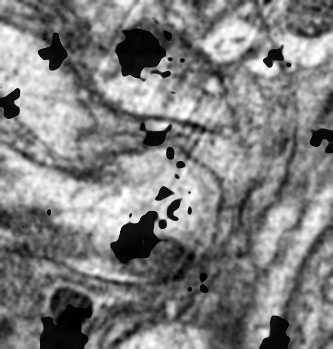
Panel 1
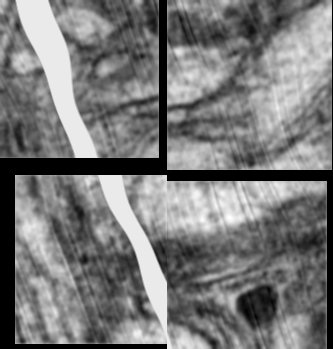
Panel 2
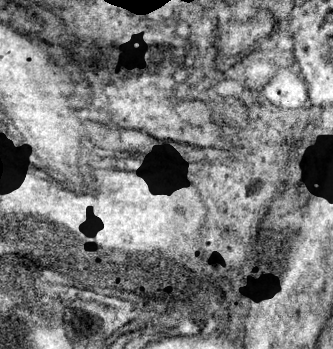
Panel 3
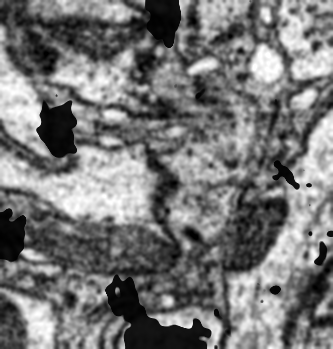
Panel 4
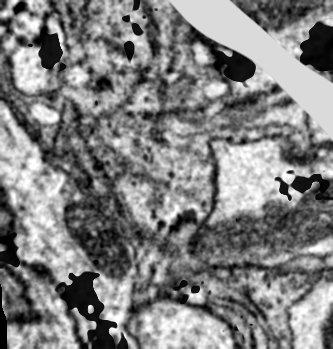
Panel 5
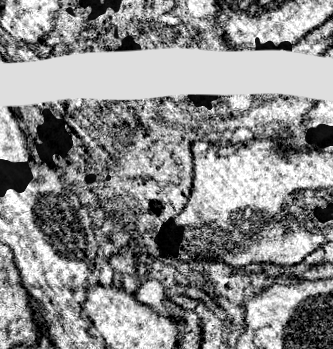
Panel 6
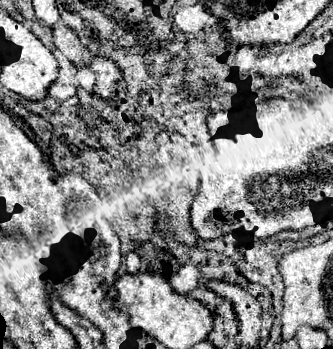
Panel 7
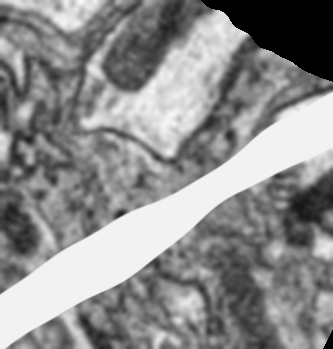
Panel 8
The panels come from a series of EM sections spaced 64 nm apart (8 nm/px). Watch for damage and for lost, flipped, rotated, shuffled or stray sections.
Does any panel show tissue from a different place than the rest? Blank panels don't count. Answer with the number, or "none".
none

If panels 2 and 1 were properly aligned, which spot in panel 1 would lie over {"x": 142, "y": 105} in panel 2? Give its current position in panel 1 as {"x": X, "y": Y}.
{"x": 179, "y": 126}

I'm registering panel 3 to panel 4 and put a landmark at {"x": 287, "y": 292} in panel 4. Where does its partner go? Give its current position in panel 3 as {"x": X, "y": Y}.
{"x": 304, "y": 317}

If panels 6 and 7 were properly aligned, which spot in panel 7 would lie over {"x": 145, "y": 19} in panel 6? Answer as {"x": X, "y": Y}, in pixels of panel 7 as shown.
{"x": 140, "y": 56}

